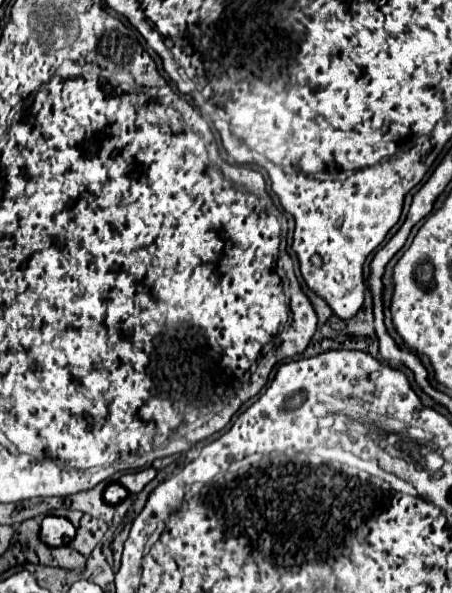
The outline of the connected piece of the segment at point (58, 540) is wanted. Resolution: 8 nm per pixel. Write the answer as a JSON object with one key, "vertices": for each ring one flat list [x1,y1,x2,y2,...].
{"vertices":[[47,515,41,523,41,541,47,543,49,547,63,547,69,545,75,537,73,523,65,517,57,515]]}

